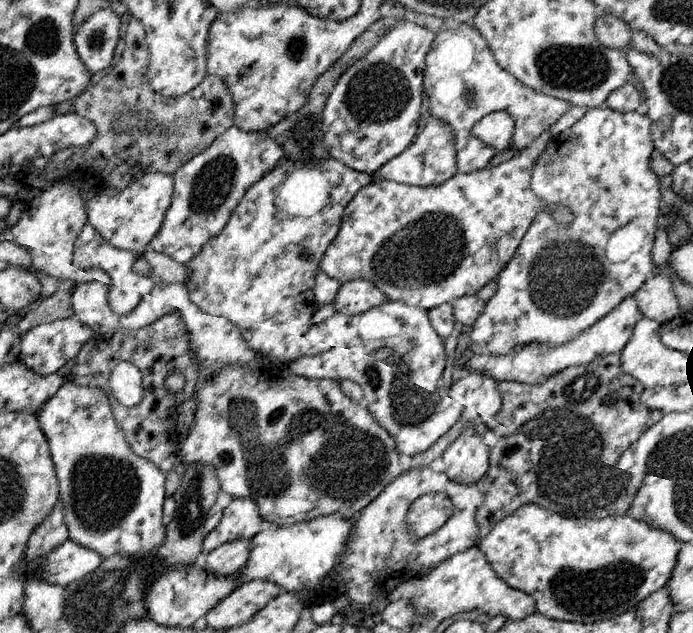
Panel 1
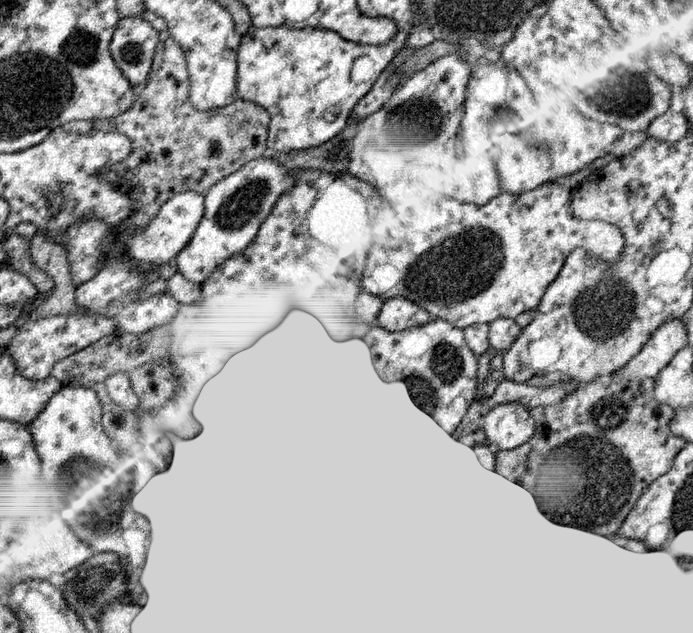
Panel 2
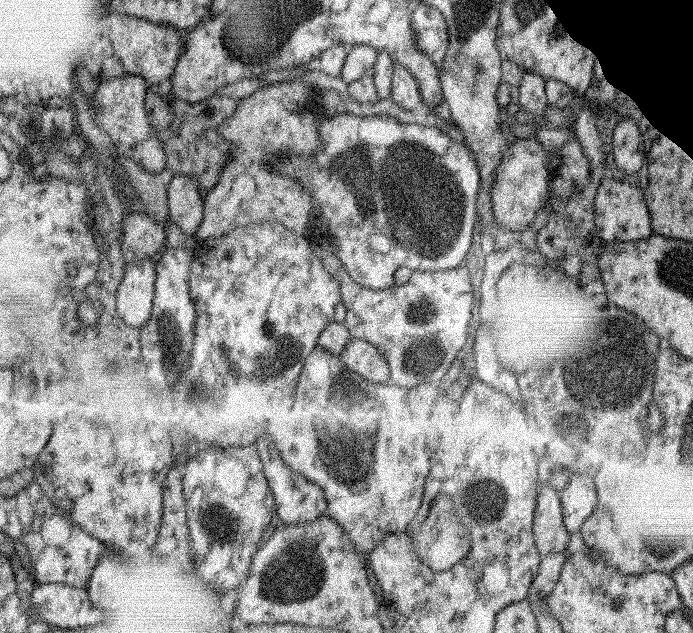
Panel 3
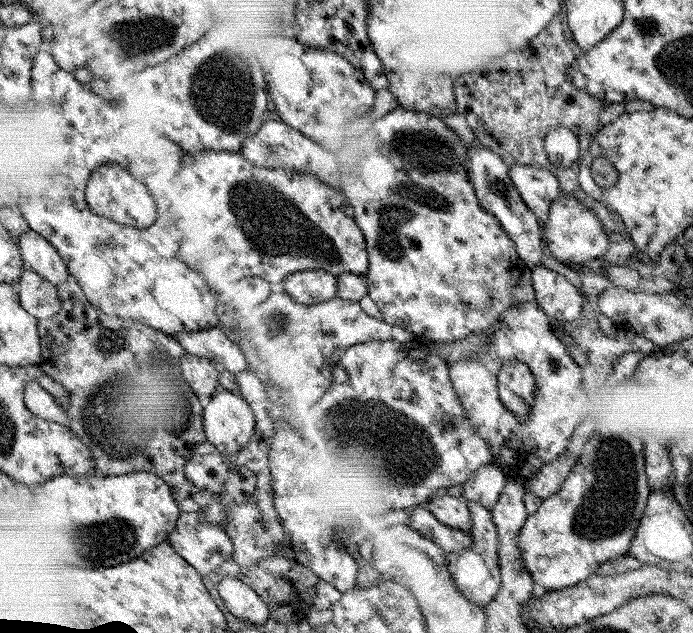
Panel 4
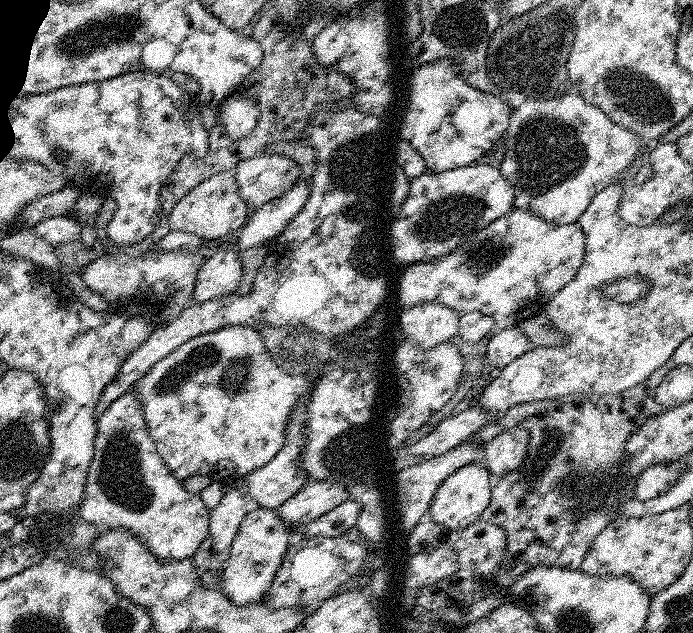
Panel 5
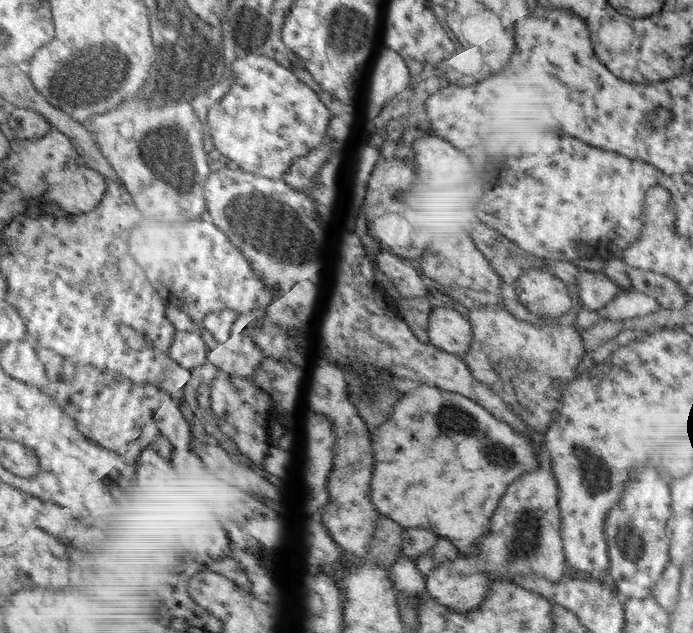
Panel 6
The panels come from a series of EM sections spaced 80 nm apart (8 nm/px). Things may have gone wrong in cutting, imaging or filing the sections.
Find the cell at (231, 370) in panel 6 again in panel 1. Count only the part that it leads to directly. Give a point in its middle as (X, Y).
(356, 297)

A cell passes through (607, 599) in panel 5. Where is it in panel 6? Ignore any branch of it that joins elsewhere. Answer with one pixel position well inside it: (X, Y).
(49, 628)

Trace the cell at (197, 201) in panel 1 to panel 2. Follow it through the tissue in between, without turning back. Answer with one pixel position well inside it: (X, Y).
(236, 208)

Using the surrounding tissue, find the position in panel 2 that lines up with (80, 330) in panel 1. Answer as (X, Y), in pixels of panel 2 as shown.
(74, 331)

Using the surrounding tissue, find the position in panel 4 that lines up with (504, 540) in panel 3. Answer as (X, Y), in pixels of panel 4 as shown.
(68, 221)

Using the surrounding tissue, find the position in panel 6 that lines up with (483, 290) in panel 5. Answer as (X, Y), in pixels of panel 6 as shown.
(220, 291)

